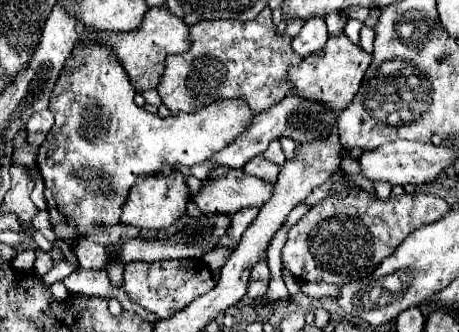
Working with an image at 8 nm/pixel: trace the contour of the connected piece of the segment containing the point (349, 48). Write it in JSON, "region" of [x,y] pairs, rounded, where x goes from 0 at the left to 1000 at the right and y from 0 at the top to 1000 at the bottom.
{"region":[[[754,102],[719,108],[697,157],[667,169],[649,199],[632,205],[627,235],[641,247],[649,289],[702,307],[715,325],[745,337],[771,301],[806,187],[810,187],[810,163],[802,163],[784,133],[763,127]]]}

